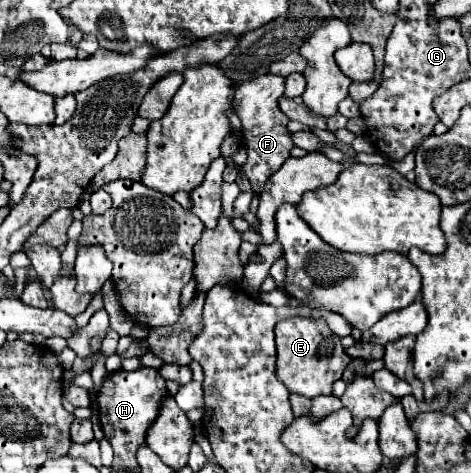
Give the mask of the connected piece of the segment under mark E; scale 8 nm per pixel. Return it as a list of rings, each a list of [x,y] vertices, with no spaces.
[[[289,318],[275,326],[277,338],[277,364],[275,374],[293,394],[305,398],[315,398],[321,394],[333,394],[333,382],[341,380],[343,370],[349,366],[351,358],[341,346],[341,338],[335,336],[327,324],[309,318]]]

